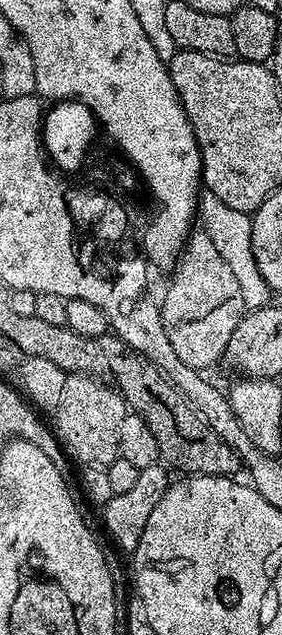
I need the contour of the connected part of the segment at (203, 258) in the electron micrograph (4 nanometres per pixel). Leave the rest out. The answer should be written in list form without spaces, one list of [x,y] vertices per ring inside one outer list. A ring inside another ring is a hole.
[[[202,228],[196,229],[188,238],[170,274],[171,283],[163,298],[161,294],[163,323],[169,344],[173,344],[173,352],[177,352],[177,356],[185,360],[189,368],[206,371],[206,366],[222,359],[229,336],[233,336],[233,328],[237,328],[243,319],[245,307],[241,300],[241,288],[229,264],[225,264],[213,240],[209,240],[206,230]]]

